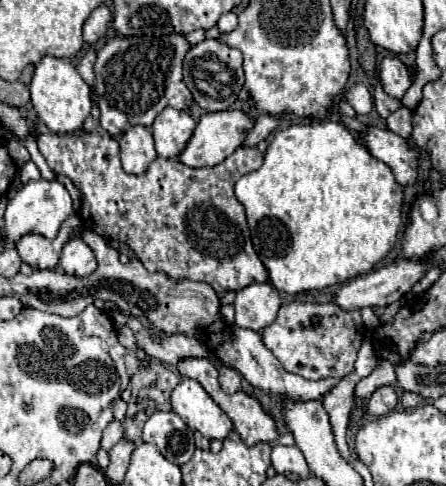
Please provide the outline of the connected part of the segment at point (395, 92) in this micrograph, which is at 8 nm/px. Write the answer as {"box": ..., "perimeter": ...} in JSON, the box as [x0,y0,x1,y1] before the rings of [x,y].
{"box":[379,56,411,100],"perimeter":[[[385,56],[379,64],[379,80],[381,80],[381,86],[383,90],[401,100],[403,94],[409,90],[411,86],[411,78],[409,78],[409,72],[405,68],[405,64],[395,58],[395,56]]]}

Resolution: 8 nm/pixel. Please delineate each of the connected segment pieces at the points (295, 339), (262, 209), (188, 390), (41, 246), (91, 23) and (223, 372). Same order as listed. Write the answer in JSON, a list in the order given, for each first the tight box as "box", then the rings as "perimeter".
[{"box":[263,300,365,380],"perimeter":[[[293,300],[293,302],[287,302],[281,306],[277,320],[271,326],[263,328],[263,344],[275,354],[275,358],[281,362],[281,366],[287,372],[299,374],[307,380],[321,380],[321,378],[329,378],[329,376],[343,378],[351,372],[351,368],[355,364],[357,350],[363,340],[363,332],[365,332],[365,326],[361,320],[361,310],[347,312],[347,310],[339,308],[339,304],[335,304],[335,302],[319,304],[319,302]]]},{"box":[235,122,403,294],"perimeter":[[[311,122],[311,124],[299,124],[299,126],[289,126],[285,130],[277,130],[267,152],[265,152],[265,160],[261,164],[261,168],[257,172],[245,174],[237,180],[235,184],[235,194],[239,198],[239,202],[245,206],[247,210],[247,222],[251,228],[251,238],[253,238],[253,246],[255,252],[259,254],[261,262],[267,268],[269,274],[269,282],[287,294],[299,294],[299,292],[307,292],[307,290],[323,290],[327,286],[337,286],[343,284],[355,276],[367,274],[377,262],[381,262],[385,258],[385,254],[395,246],[397,240],[397,232],[401,226],[401,204],[403,204],[403,188],[395,182],[393,172],[387,164],[383,164],[381,160],[375,160],[365,146],[359,144],[359,140],[339,122]]]},{"box":[171,378,233,440],"perimeter":[[[183,378],[171,394],[173,412],[193,430],[201,432],[207,440],[225,440],[233,430],[231,418],[215,404],[197,380]]]},{"box":[17,216,79,270],"perimeter":[[[73,216],[71,220],[71,228],[61,228],[55,240],[47,240],[45,236],[39,234],[27,234],[17,242],[17,250],[23,262],[27,262],[29,266],[33,266],[35,270],[45,270],[45,268],[55,268],[61,256],[61,248],[63,244],[71,238],[73,228],[79,224],[77,216]]]},{"box":[83,4,113,44],"perimeter":[[[101,4],[99,8],[95,8],[91,12],[91,16],[87,18],[85,26],[83,26],[83,38],[87,44],[95,44],[99,38],[103,38],[109,30],[109,24],[113,20],[113,14],[111,14],[111,8]]]},{"box":[219,366,241,394],"perimeter":[[[221,366],[219,368],[219,384],[227,394],[235,394],[237,390],[241,390],[241,374],[235,368]]]}]

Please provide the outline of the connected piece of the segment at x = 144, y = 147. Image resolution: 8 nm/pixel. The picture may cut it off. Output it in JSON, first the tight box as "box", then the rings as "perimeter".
{"box":[119,126,157,174],"perimeter":[[[133,126],[127,130],[119,142],[121,164],[127,174],[143,174],[149,164],[157,158],[151,130],[145,126]]]}

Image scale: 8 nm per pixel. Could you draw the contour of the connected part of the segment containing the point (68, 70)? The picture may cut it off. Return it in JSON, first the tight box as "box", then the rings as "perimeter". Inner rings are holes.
{"box":[31,56,91,134],"perimeter":[[[45,56],[37,66],[31,80],[31,104],[39,120],[55,134],[73,134],[83,128],[85,118],[91,112],[91,94],[77,68],[67,58]]]}

